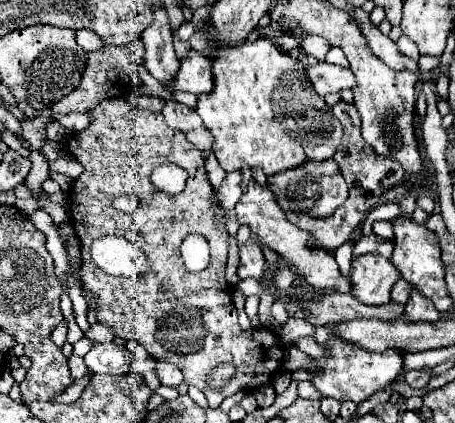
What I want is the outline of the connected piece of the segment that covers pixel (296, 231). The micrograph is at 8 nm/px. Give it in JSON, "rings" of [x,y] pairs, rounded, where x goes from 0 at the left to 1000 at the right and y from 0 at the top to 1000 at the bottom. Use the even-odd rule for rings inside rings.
{"rings":[[[552,426],[543,454],[521,478],[521,515],[525,530],[543,530],[552,539],[552,548],[574,567],[582,586],[631,615],[644,629],[648,648],[662,648],[666,662],[697,690],[771,690],[771,662],[745,643],[736,605],[688,572],[688,558],[675,544],[662,544],[648,530],[631,525],[626,496],[618,496],[618,487],[604,478],[604,459],[596,459],[591,444],[578,444],[560,426]]]}

